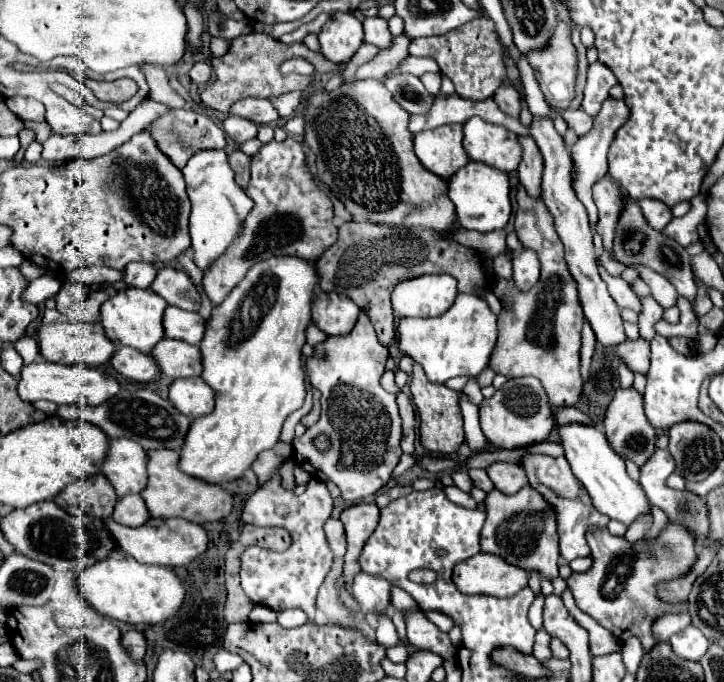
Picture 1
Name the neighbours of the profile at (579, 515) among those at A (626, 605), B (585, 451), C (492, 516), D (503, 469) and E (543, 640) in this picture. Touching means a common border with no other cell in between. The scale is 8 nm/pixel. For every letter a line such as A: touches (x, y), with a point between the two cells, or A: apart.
A: touches (585, 536)
B: touches (585, 489)
C: touches (555, 513)
D: touches (525, 472)
E: apart

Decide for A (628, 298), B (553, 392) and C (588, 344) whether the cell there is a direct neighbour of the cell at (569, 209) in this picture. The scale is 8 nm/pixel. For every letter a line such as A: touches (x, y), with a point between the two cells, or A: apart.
A: touches (606, 286)
B: touches (564, 255)
C: touches (592, 330)

